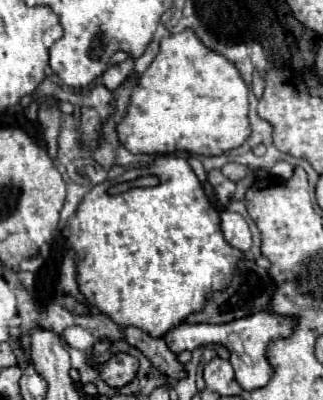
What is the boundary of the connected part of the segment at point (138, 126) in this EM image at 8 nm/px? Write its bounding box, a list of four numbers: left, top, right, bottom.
[117,29,251,155]

